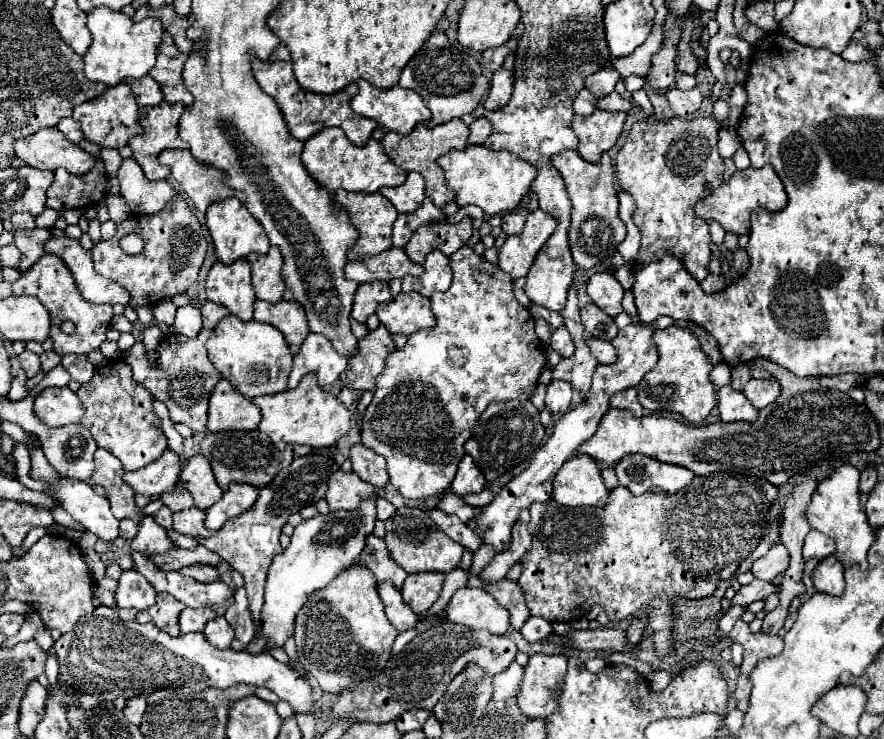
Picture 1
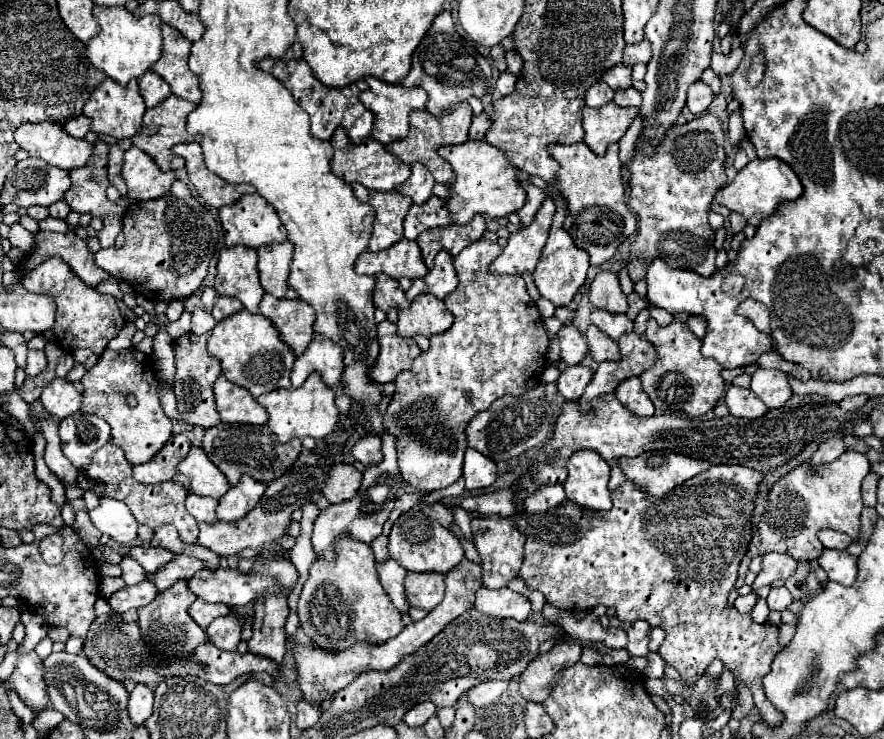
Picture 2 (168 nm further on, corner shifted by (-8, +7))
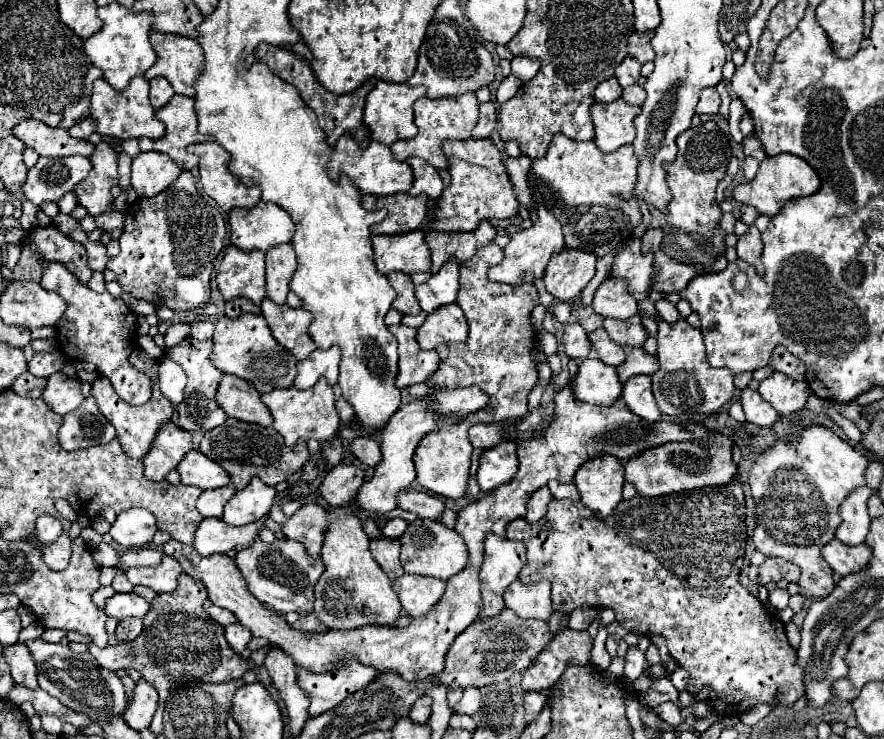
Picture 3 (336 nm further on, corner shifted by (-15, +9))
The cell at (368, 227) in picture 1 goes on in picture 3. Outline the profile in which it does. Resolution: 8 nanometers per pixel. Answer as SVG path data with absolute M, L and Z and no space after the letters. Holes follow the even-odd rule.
M364 194L362 206L364 208L386 208L388 216L372 226L372 234L406 234L412 230L418 230L424 222L428 196L418 194L390 194L390 196L374 196Z

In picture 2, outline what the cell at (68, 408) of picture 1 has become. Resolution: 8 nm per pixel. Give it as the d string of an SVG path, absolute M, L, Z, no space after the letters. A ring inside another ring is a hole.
M53 378L45 386L39 400L43 402L45 410L51 416L61 418L61 420L75 414L81 407L81 393L65 378Z

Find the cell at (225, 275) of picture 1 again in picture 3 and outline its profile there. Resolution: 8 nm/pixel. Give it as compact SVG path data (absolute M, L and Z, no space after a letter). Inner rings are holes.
M228 246L216 282L224 300L244 296L250 298L254 304L260 304L266 298L264 252L246 252L236 246Z

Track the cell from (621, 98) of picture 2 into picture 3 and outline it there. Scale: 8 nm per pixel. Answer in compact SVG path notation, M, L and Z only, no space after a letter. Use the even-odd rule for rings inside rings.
M634 84L634 86L628 86L628 88L624 88L624 92L622 92L622 98L624 98L628 104L640 106L640 104L646 100L646 92L644 92L644 88L642 88L642 86Z

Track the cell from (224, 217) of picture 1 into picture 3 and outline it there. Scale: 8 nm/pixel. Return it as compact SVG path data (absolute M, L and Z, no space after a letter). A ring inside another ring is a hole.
M258 202L254 208L232 208L228 214L230 242L244 250L268 250L276 244L290 242L294 236L294 222L286 210L272 202Z

